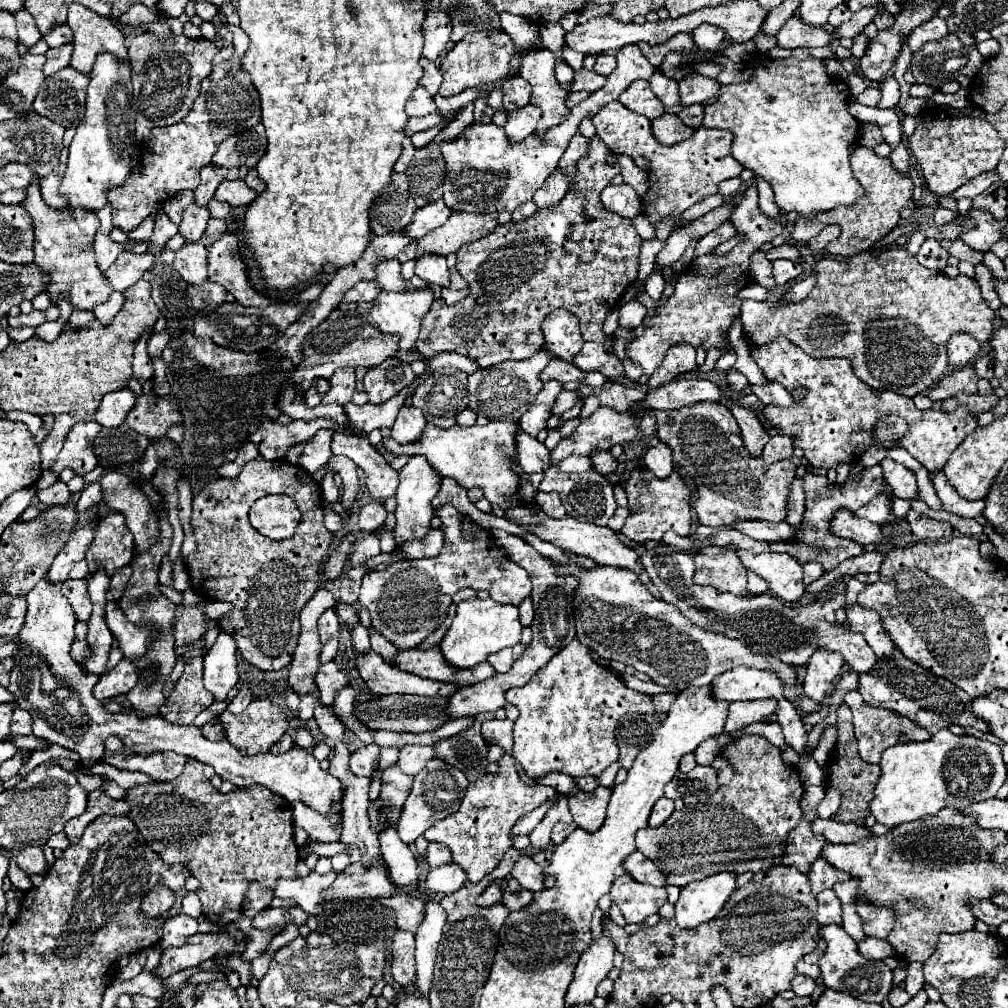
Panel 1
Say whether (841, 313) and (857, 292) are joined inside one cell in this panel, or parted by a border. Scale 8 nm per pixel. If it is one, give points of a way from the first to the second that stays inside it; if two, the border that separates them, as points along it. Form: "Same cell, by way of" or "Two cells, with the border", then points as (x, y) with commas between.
Same cell, by way of (845, 310)

